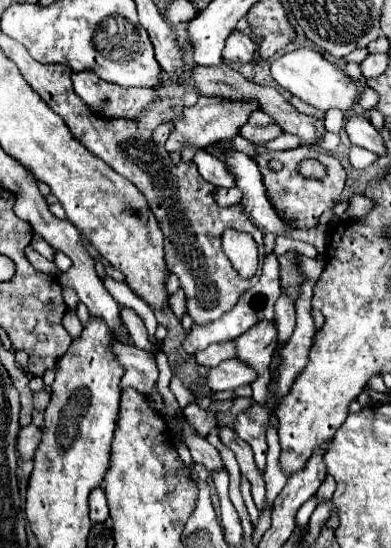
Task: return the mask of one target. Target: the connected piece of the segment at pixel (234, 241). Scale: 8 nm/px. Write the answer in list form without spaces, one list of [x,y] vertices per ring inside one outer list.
[[[225,231],[223,233],[223,251],[241,277],[249,279],[255,275],[257,263],[259,263],[259,251],[257,251],[257,243],[253,241],[249,233]]]

